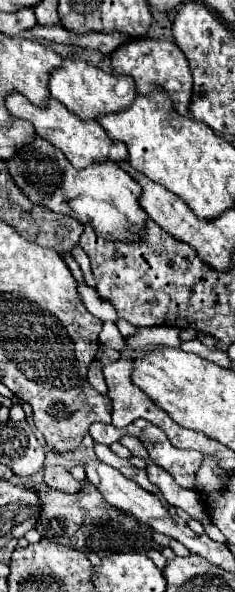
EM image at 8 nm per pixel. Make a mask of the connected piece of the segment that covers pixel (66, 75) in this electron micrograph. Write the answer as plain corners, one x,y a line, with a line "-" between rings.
64,59
64,65
50,75
50,93
74,115
82,117
82,121
96,121
98,115
124,111
126,107
130,107
130,103
134,103
138,95
134,79
130,79
128,75
106,75
104,71
90,67
88,63
78,59

